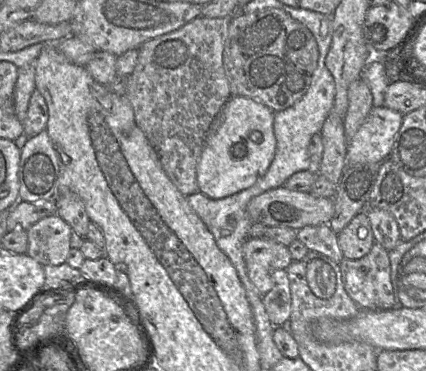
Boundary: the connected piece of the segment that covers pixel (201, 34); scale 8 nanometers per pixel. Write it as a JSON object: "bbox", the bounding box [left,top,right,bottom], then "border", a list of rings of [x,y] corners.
{"bbox":[126,16,232,196],"border":[[[199,16],[173,32],[166,33],[164,35],[155,37],[153,39],[144,42],[138,48],[138,58],[137,58],[136,66],[133,72],[128,76],[126,97],[133,108],[135,122],[137,126],[143,131],[149,143],[156,151],[164,172],[171,180],[171,182],[175,185],[175,187],[184,196],[189,196],[199,191],[196,168],[198,161],[200,159],[202,149],[205,144],[206,135],[212,123],[214,122],[214,120],[222,110],[223,106],[225,105],[225,103],[228,101],[230,97],[232,97],[230,92],[229,82],[227,80],[223,68],[223,50],[224,50],[226,38],[228,36],[228,28],[230,22],[231,22],[231,17],[207,18],[207,17]]]}

